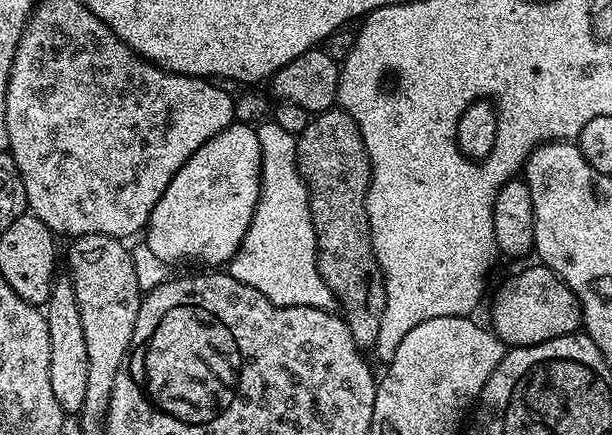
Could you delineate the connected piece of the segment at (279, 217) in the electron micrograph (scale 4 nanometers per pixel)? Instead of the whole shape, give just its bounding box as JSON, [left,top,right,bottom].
[229,119,337,310]

